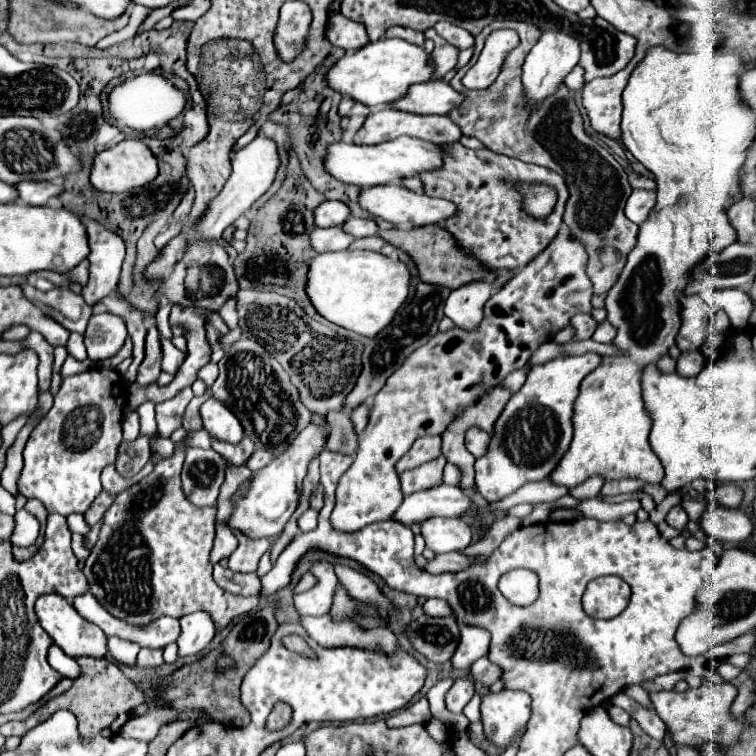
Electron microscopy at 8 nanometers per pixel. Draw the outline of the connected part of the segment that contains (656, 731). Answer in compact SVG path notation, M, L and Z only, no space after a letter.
M617 693L611 701L613 701L617 707L623 707L623 709L641 725L641 729L643 729L649 737L659 739L659 741L663 739L663 735L665 735L665 723L661 721L661 717L657 715L655 709L647 709L647 707L639 705L639 703L633 701L631 697L627 697L625 693Z

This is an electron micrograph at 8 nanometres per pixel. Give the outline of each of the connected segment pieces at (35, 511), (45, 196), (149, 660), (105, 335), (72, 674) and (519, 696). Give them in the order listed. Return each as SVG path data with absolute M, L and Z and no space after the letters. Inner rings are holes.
M31 499L31 501L27 501L27 503L25 503L25 509L27 509L31 515L35 515L35 517L39 519L40 533L35 545L40 547L44 540L48 511L40 501L37 501L37 499Z
M23 181L17 183L15 189L19 191L19 203L27 205L47 205L51 197L59 197L63 193L63 185L53 185L47 181Z
M141 649L139 651L139 659L137 659L139 667L157 669L161 663L163 663L163 651L159 651L159 649Z
M109 311L93 313L85 331L85 347L91 361L101 361L115 355L127 339L125 321Z
M53 645L49 649L49 663L55 671L59 671L61 675L69 677L69 679L77 679L79 677L79 663L77 659L69 657L67 653L63 653L63 649L59 649L57 645Z
M523 691L487 693L481 701L481 721L489 743L509 749L517 737L523 737L531 717L531 697Z

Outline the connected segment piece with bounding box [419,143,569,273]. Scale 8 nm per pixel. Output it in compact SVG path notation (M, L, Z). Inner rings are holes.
M461 143L447 147L447 163L441 171L419 175L429 197L443 197L459 207L459 213L447 221L447 231L453 233L463 251L475 255L489 271L501 273L507 269L521 269L535 259L559 233L563 223L563 207L569 199L567 185L561 175L551 169L529 165L489 149L473 151ZM519 183L547 183L557 191L557 203L545 219L531 219L521 209L521 195L515 189Z

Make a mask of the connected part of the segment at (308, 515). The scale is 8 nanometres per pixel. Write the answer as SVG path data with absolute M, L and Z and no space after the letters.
M307 509L303 515L298 519L298 526L301 531L312 531L318 525L319 511L315 509Z

